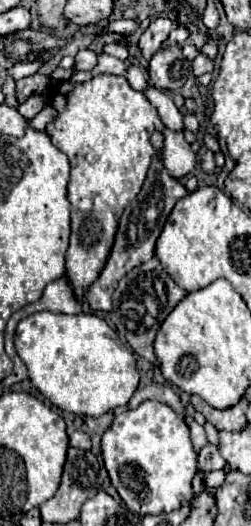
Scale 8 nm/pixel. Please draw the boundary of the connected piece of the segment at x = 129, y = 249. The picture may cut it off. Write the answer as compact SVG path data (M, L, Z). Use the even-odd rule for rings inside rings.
M153 132L151 142L153 142L153 148L155 148L155 156L153 156L153 162L149 166L147 178L145 178L137 198L127 204L127 208L125 208L125 212L121 216L121 222L119 222L119 230L117 230L117 236L115 236L115 244L113 244L111 256L109 256L101 276L91 284L91 288L87 292L87 302L89 302L89 306L93 310L111 310L111 294L115 292L117 282L127 272L131 272L135 266L147 262L153 256L155 242L157 242L159 232L163 230L163 226L167 222L167 216L171 214L175 202L187 194L185 186L177 178L173 178L167 172L167 168L163 166L163 160L161 160L163 134L161 132Z

